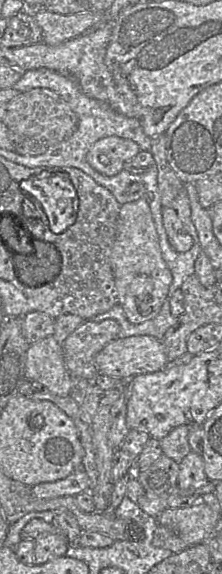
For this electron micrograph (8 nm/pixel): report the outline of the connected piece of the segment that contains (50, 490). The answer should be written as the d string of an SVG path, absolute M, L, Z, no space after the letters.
M76 469L68 477L55 482L46 482L32 486L32 492L39 499L52 499L62 496L76 496L89 488L89 478L86 472Z

